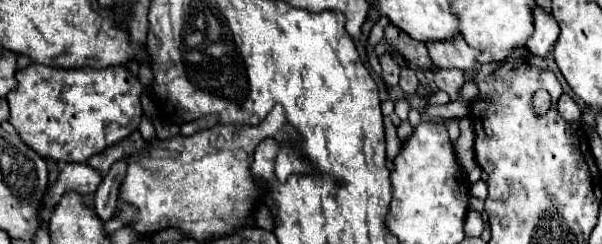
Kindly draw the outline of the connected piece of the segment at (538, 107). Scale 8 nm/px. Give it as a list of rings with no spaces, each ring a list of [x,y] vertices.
[[[539,90],[535,93],[532,100],[532,107],[537,115],[544,115],[551,105],[551,97],[545,90]]]

